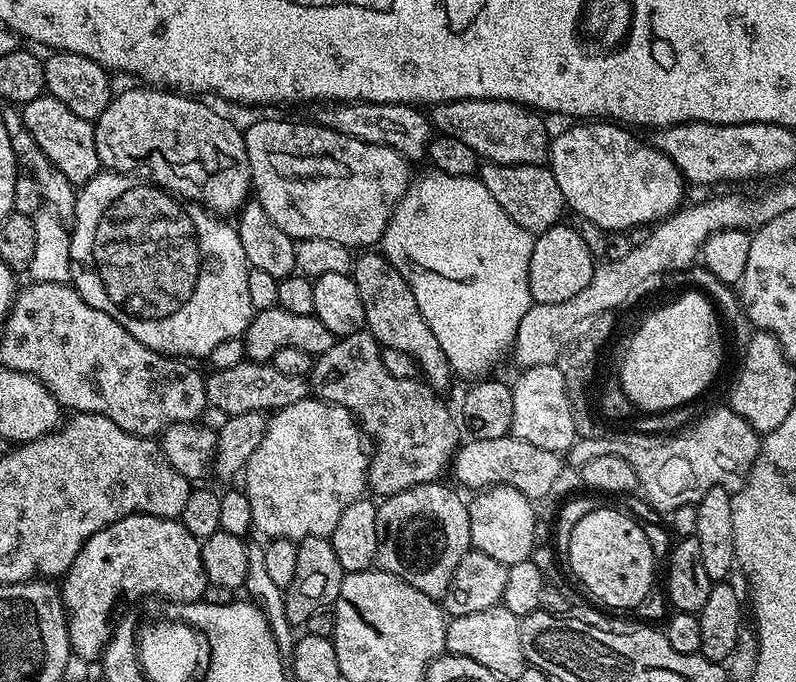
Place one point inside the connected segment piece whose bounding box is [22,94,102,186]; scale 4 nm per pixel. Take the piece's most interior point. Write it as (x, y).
(68, 141)

